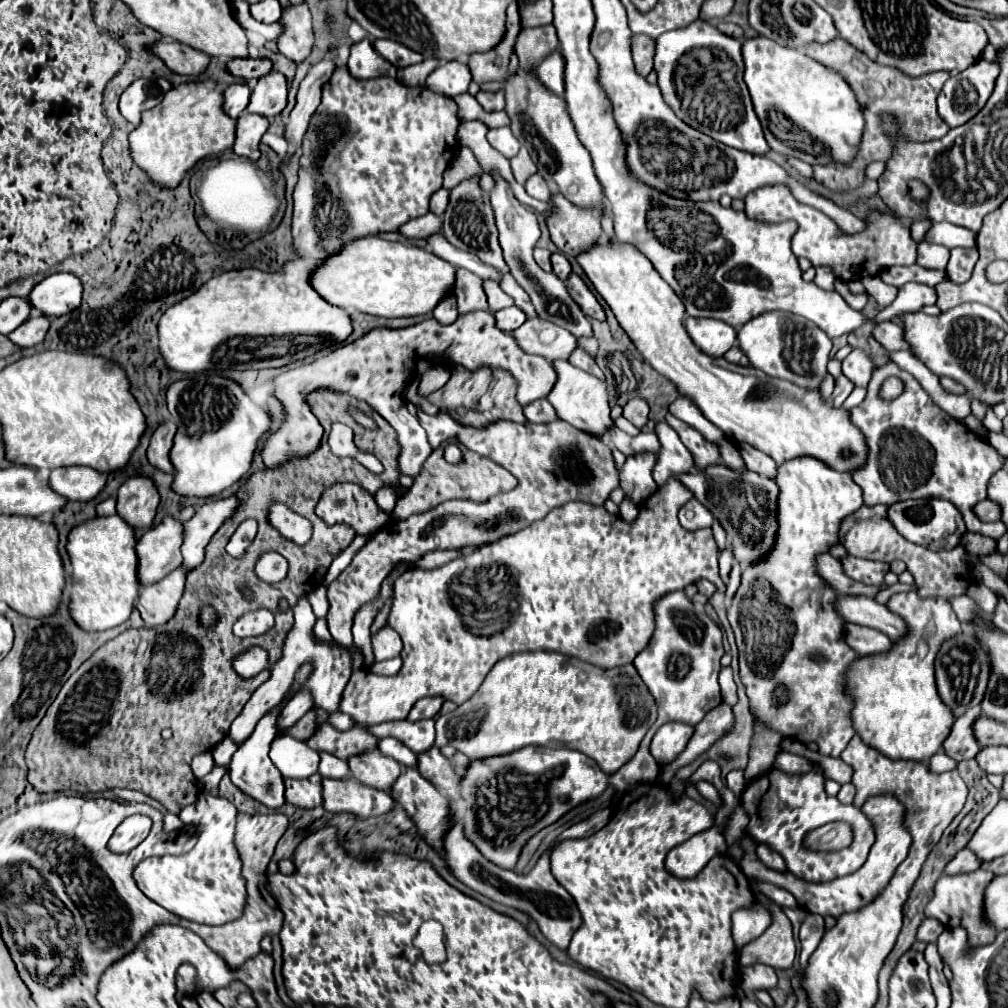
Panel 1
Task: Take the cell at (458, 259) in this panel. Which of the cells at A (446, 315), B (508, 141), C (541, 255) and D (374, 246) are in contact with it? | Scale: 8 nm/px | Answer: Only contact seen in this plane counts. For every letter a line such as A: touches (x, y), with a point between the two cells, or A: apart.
A: apart
B: apart
C: apart
D: touches (445, 260)

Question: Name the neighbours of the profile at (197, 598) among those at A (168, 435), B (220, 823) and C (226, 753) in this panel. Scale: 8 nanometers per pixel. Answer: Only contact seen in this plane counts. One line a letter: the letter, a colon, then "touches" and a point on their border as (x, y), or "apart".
A: apart
B: touches (190, 804)
C: touches (219, 742)

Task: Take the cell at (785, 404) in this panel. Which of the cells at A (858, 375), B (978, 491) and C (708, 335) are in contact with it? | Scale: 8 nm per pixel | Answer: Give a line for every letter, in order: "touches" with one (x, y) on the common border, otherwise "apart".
A: apart
B: touches (863, 439)
C: touches (695, 343)

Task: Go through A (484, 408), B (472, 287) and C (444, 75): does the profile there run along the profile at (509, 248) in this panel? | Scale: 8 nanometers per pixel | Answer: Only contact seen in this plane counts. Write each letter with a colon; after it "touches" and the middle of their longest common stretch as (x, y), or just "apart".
A: apart
B: apart
C: apart

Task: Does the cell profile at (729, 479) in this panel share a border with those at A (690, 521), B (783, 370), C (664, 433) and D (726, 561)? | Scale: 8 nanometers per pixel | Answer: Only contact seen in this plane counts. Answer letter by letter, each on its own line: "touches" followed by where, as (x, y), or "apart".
A: touches (705, 506)
B: apart
C: touches (685, 472)
D: touches (732, 551)

